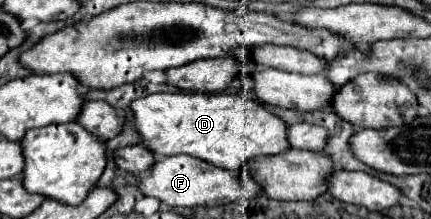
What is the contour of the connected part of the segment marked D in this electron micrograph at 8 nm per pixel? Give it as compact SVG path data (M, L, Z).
M153 93L141 99L131 101L133 111L133 127L141 135L143 145L155 153L155 155L191 155L195 159L207 161L221 169L239 169L249 159L259 155L277 155L281 151L287 151L287 125L279 121L273 113L269 113L263 105L243 99L239 95L205 95L205 93Z

